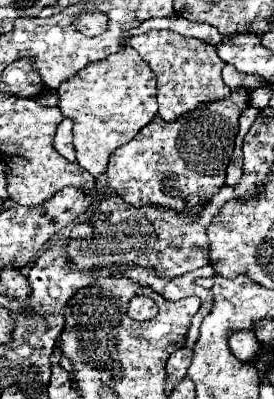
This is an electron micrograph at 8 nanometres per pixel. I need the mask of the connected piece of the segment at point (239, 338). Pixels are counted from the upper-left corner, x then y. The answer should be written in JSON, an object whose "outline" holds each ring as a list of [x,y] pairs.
{"outline":[[[234,332],[230,336],[230,350],[238,360],[252,362],[258,356],[258,340],[254,332]]]}

